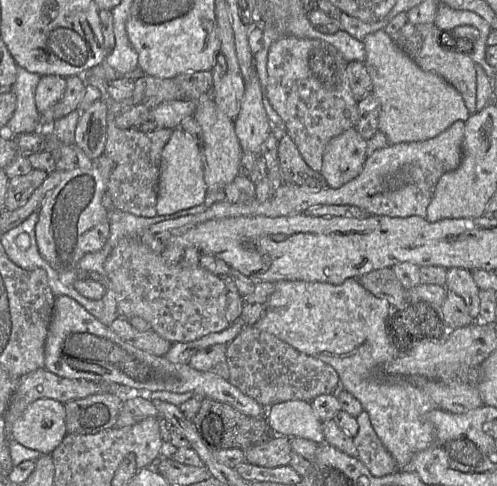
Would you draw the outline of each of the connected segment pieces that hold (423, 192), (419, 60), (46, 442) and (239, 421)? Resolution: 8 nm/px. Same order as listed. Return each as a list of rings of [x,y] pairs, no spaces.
[[[456,121],[439,135],[424,141],[389,144],[367,157],[358,176],[340,188],[326,186],[311,189],[306,186],[284,183],[275,190],[273,197],[260,202],[256,198],[242,203],[227,200],[214,203],[204,212],[168,219],[151,225],[148,232],[163,243],[182,235],[189,229],[208,220],[238,216],[290,216],[304,213],[318,205],[352,205],[364,210],[368,215],[409,217],[426,219],[426,211],[432,200],[435,186],[440,177],[458,168],[462,161],[465,122]]]
[[[407,21],[397,33],[390,37],[422,70],[436,73],[456,88],[461,94],[470,115],[472,115],[477,112],[475,63],[469,54],[444,48],[440,42],[441,34],[444,33],[446,32],[440,31],[434,23],[412,24]]]
[[[50,398],[37,399],[13,423],[9,434],[27,448],[50,454],[67,434],[64,405]]]
[[[200,398],[200,408],[191,422],[203,443],[211,450],[242,449],[269,440],[274,436],[266,417],[247,416],[231,405],[209,398]]]

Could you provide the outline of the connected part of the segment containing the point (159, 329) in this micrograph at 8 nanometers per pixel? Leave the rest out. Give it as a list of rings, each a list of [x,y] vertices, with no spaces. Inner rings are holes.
[[[138,237],[122,238],[104,263],[105,276],[114,290],[118,315],[146,320],[151,330],[171,342],[192,342],[230,325],[226,318],[224,280],[200,267],[167,265]]]

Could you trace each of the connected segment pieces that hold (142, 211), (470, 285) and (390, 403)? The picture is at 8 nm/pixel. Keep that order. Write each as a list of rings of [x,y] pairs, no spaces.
[[[110,108],[108,109],[107,113],[107,140],[106,140],[106,145],[103,154],[106,155],[108,158],[110,158],[114,162],[114,167],[110,173],[109,180],[107,183],[107,189],[106,193],[109,195],[112,203],[112,208],[129,212],[131,214],[137,215],[137,216],[144,216],[144,217],[154,217],[157,214],[157,194],[158,194],[158,183],[159,183],[159,175],[160,175],[160,163],[161,163],[161,152],[164,148],[164,146],[167,144],[169,141],[171,135],[172,135],[172,130],[170,128],[158,128],[153,131],[140,131],[134,127],[127,128],[127,129],[120,129],[117,127],[115,123],[115,115],[110,112]]]
[[[464,268],[447,269],[445,288],[460,296],[467,306],[470,316],[476,321],[480,311],[480,289],[472,277],[472,272]]]
[[[356,278],[334,285],[327,282],[286,280],[275,283],[275,289],[265,303],[263,316],[253,325],[266,331],[301,353],[332,366],[339,375],[340,389],[351,393],[370,417],[374,431],[394,458],[399,469],[407,469],[414,455],[426,449],[434,439],[435,428],[426,414],[436,405],[418,386],[418,379],[395,377],[384,373],[384,364],[394,360],[398,353],[387,333],[387,321],[393,306],[367,291]]]

